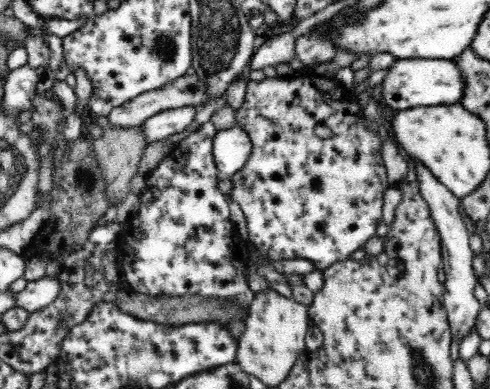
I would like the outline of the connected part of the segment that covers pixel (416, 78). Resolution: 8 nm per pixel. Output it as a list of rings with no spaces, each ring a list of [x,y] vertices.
[[[397,59],[381,83],[383,101],[394,112],[405,108],[458,104],[465,88],[461,69],[453,59]]]

